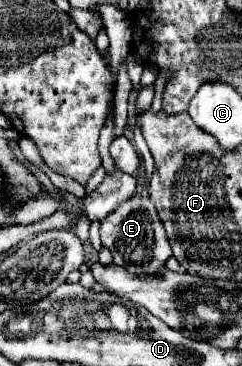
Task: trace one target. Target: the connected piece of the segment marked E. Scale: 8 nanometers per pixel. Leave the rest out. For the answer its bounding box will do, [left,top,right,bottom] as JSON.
[100,194,172,276]

